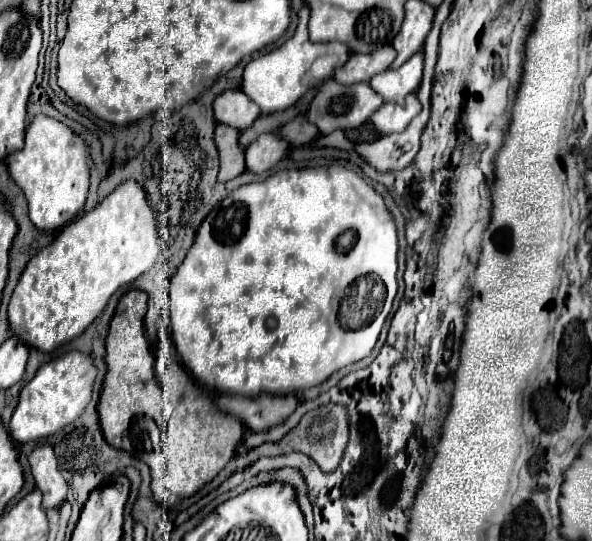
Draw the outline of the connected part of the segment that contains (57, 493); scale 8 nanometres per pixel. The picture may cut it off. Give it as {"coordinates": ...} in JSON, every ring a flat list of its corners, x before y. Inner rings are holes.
{"coordinates":[[49,445,37,447,31,457,31,473,35,477,37,489,43,493,43,507,59,507,67,495,67,483,59,473,57,457]]}

